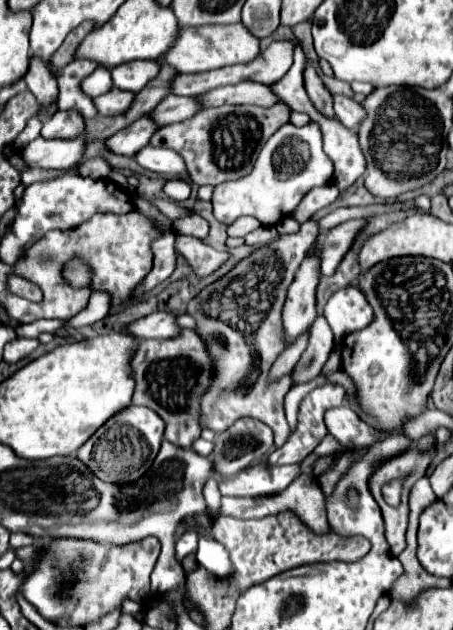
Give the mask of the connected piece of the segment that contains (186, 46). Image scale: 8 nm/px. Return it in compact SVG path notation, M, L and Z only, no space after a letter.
M240 21L230 25L202 25L182 29L176 45L166 53L162 61L172 65L178 73L202 73L226 65L248 63L256 59L258 53L260 53L260 39L256 35L250 35L250 31L246 31L244 23Z

